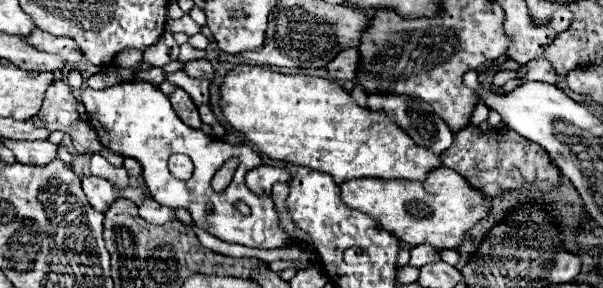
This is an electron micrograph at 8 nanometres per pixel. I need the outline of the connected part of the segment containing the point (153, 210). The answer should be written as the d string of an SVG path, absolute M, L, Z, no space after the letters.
M147 196L147 200L139 206L139 216L151 224L161 226L161 224L169 224L171 220L175 220L175 210L165 208L165 206L157 204L151 196Z

